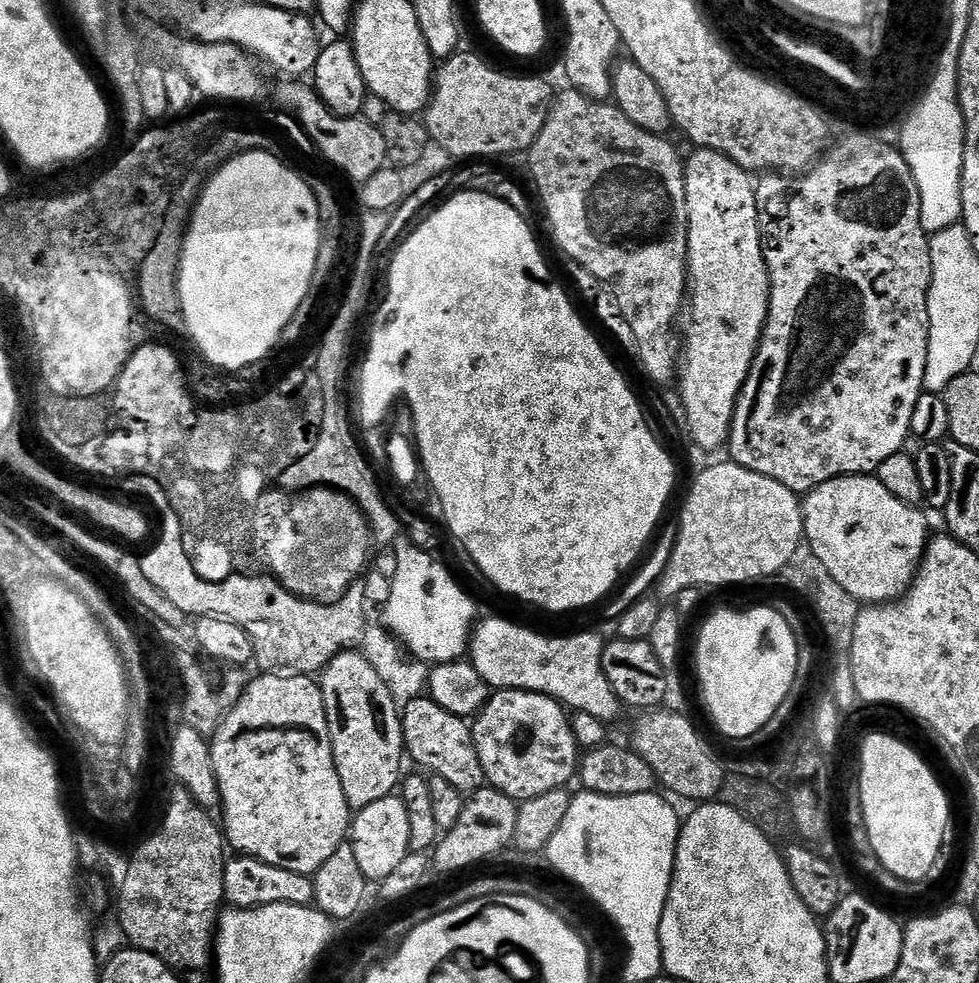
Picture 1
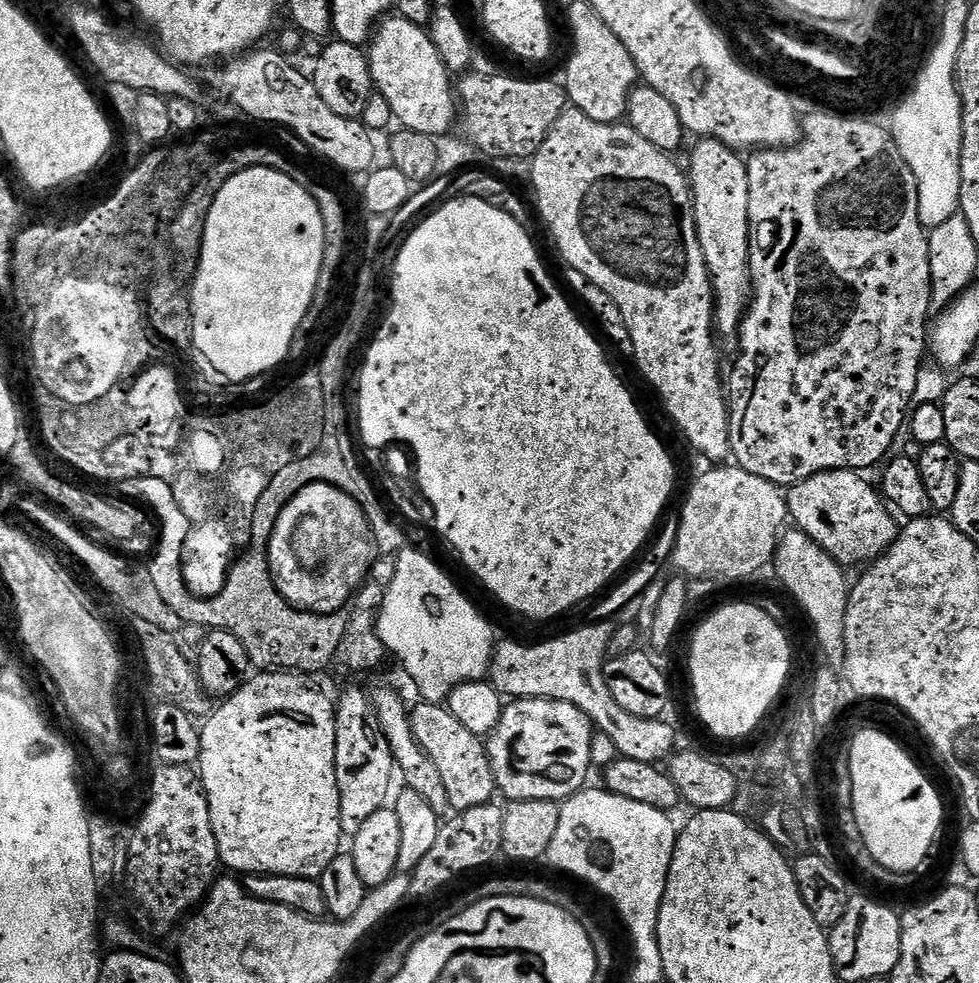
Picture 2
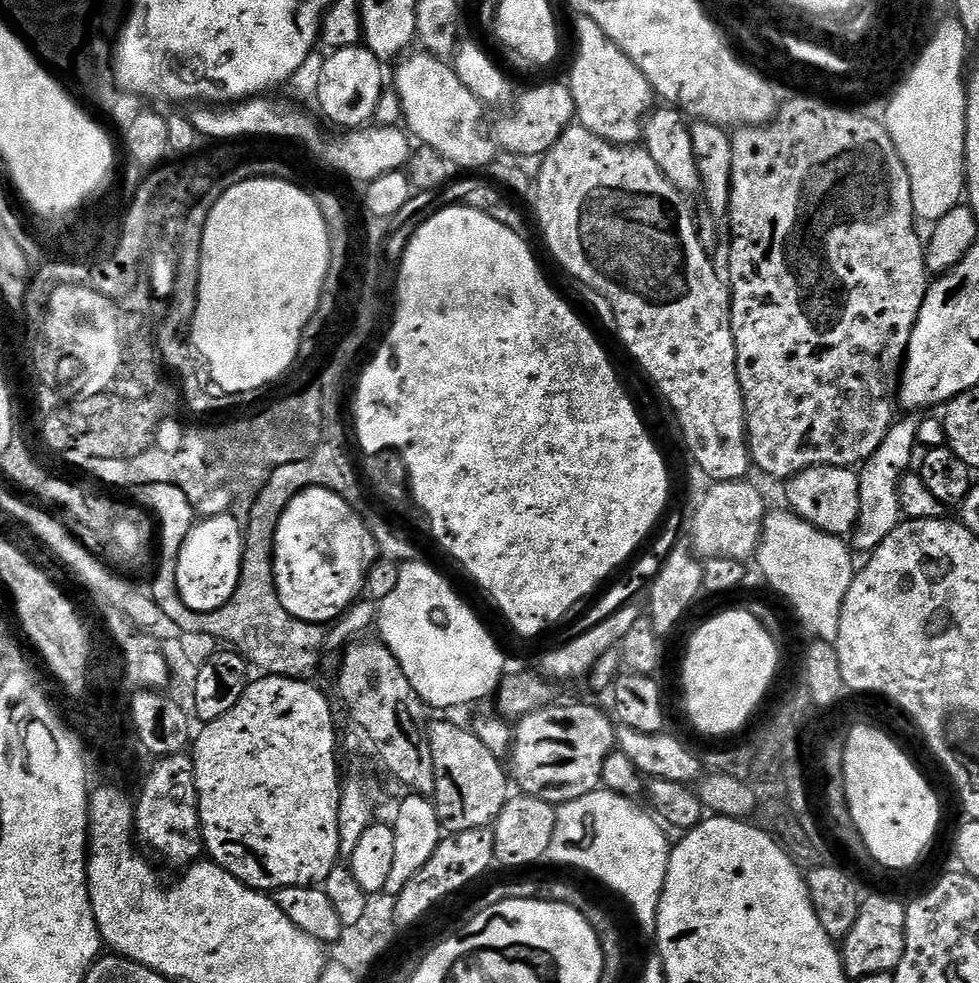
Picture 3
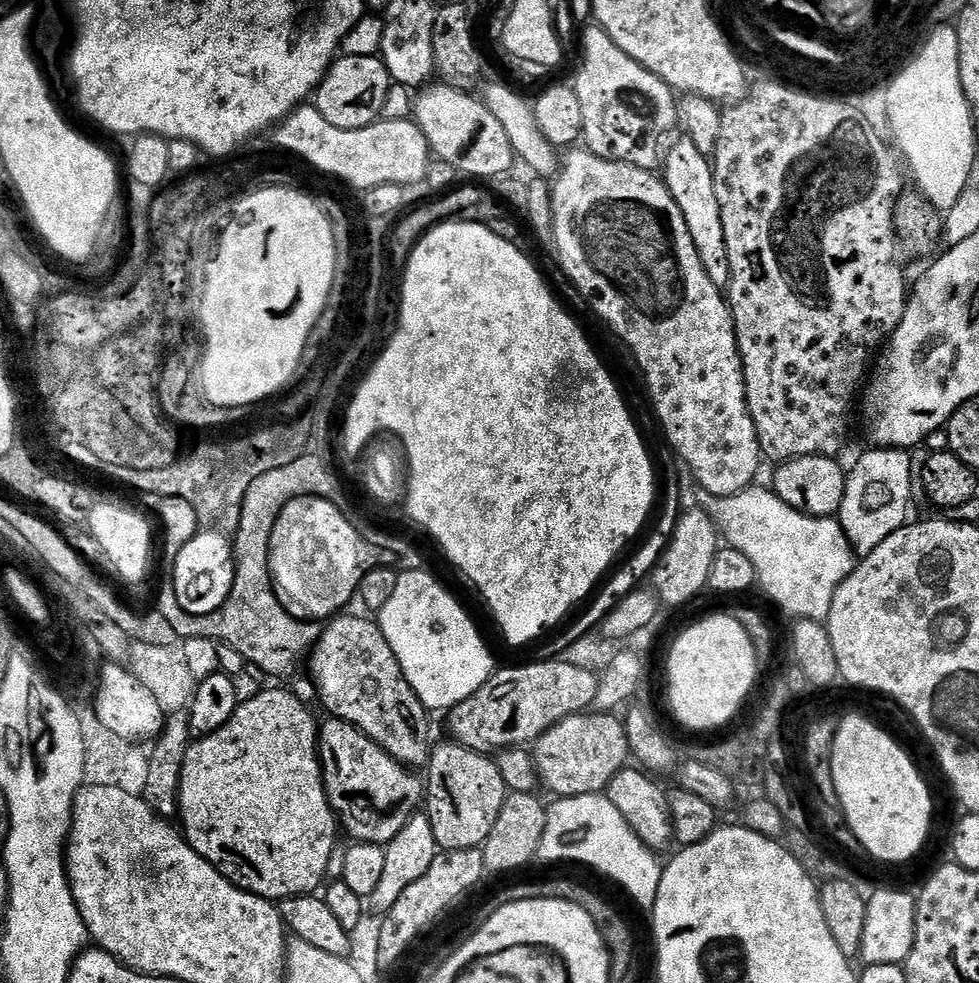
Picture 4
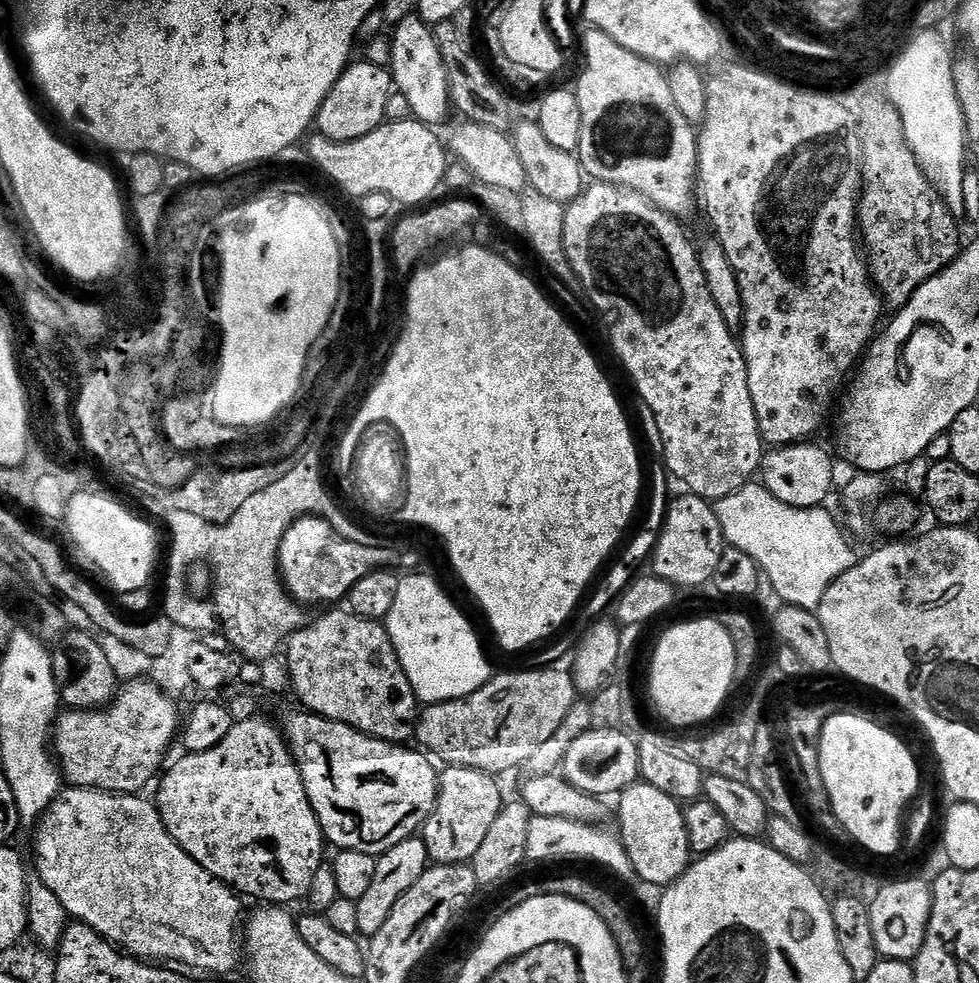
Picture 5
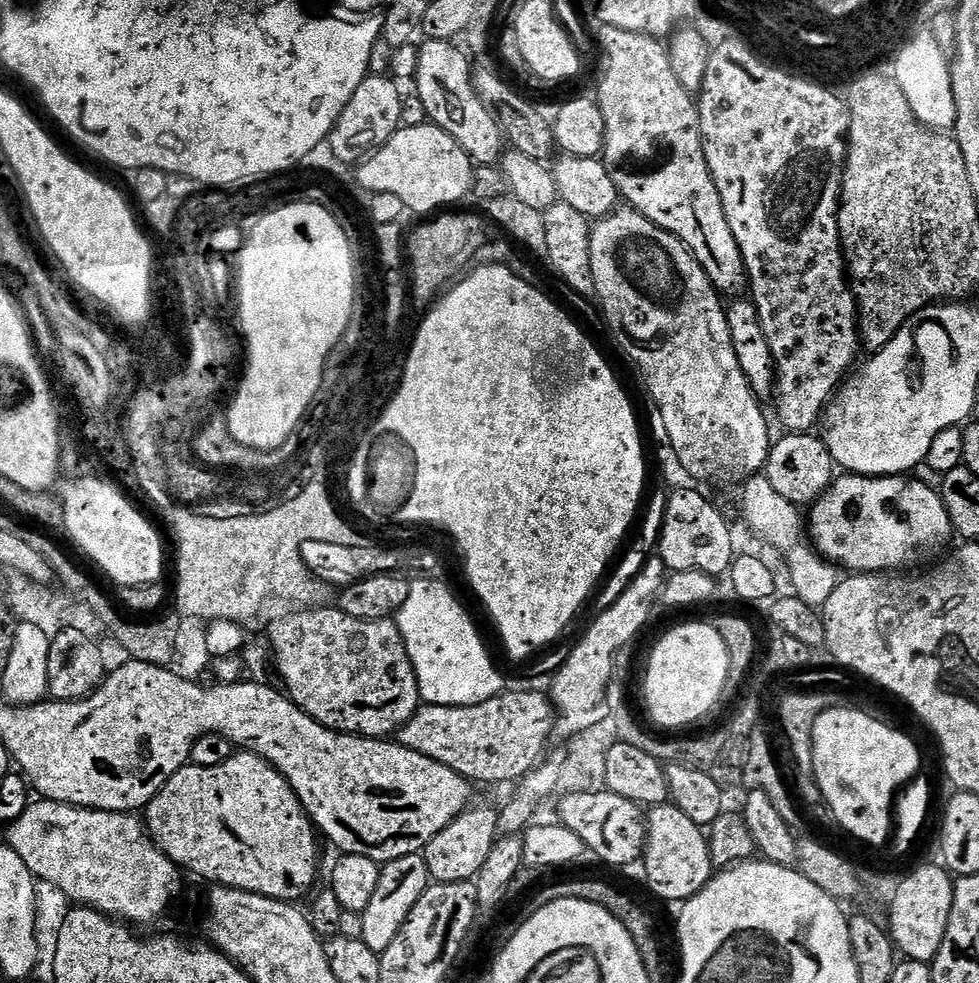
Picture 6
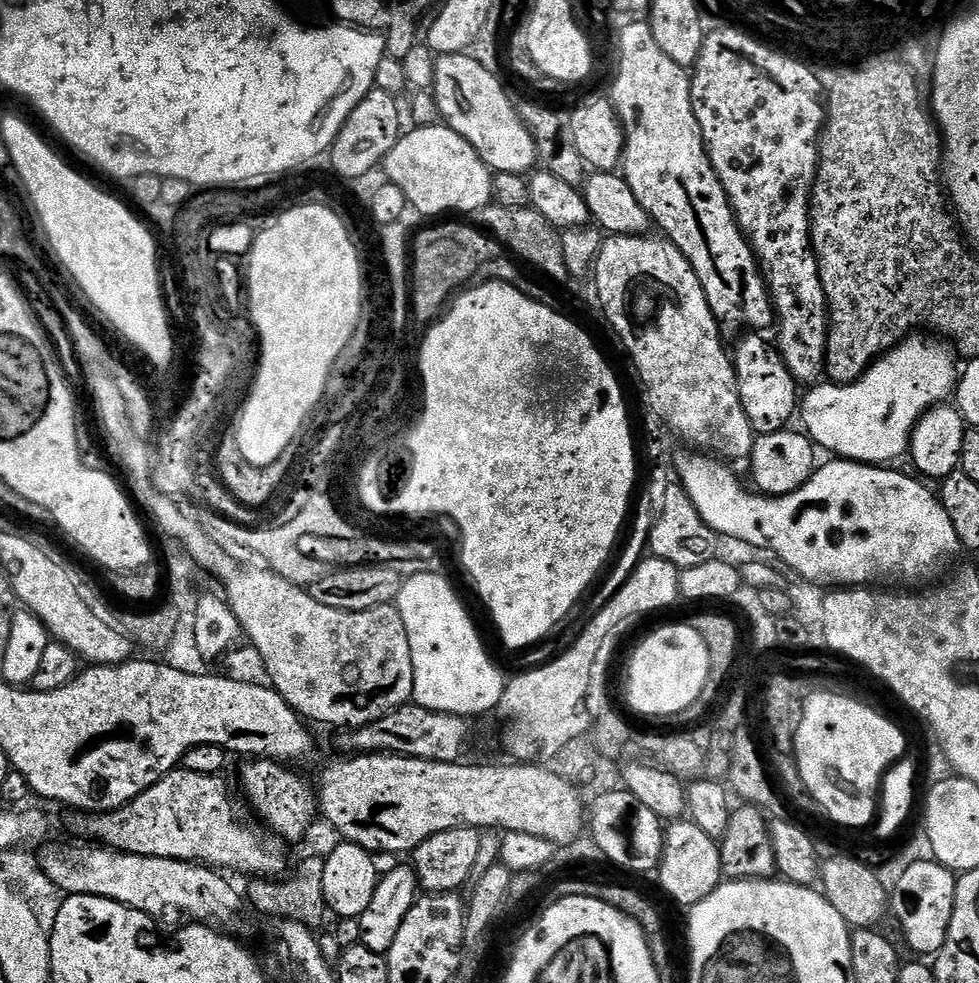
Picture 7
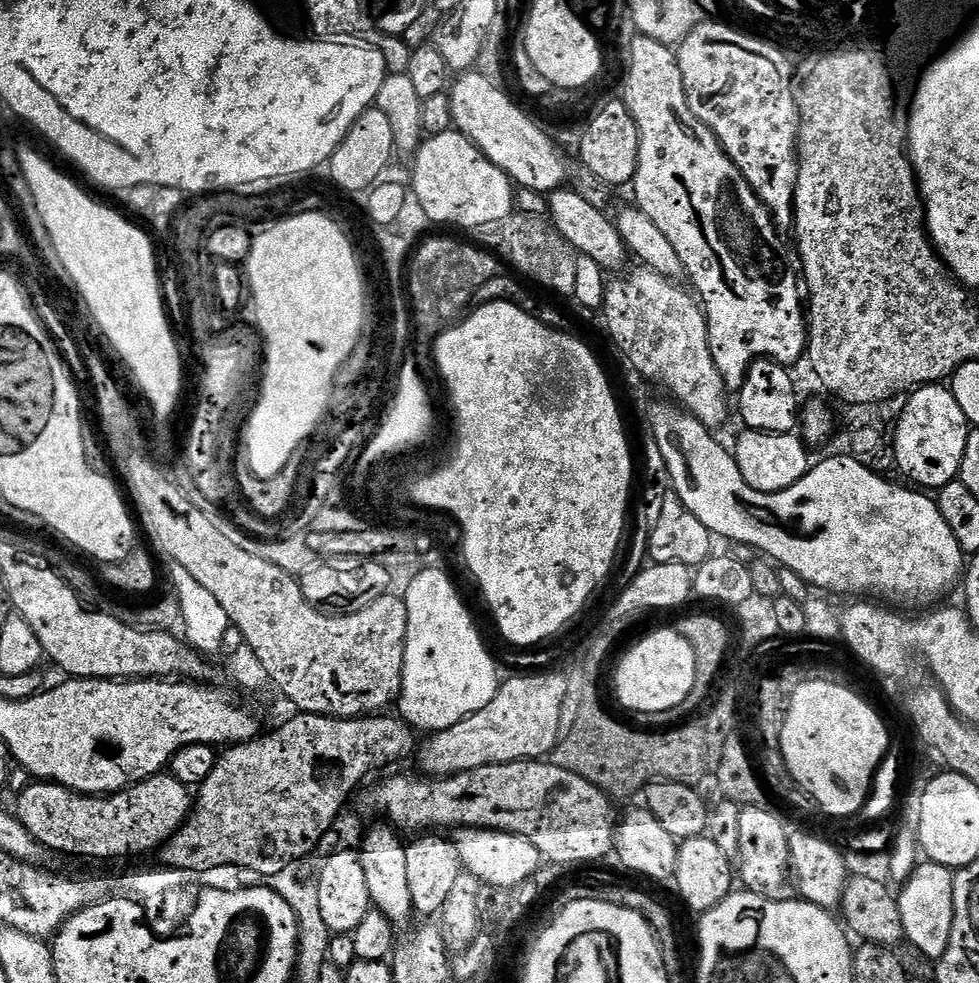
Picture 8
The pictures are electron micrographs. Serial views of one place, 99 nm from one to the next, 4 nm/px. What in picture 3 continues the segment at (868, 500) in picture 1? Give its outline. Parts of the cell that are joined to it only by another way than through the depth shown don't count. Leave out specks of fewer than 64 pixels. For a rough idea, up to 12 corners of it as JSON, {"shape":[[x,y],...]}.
{"shape":[[807,468],[787,481],[787,507],[822,532],[859,522],[859,475]]}

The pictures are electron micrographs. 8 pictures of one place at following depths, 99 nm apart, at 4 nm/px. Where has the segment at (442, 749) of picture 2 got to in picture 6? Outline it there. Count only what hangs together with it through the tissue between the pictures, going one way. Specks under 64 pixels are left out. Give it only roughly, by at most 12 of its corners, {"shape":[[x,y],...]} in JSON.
{"shape":[[465,807],[423,845],[433,881],[468,882],[498,838],[497,809]]}

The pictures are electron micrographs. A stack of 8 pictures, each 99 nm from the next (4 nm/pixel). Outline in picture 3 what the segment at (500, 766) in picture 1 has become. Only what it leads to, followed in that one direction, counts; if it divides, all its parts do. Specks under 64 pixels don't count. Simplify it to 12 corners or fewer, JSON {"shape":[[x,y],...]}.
{"shape":[[592,704],[515,725],[510,776],[554,805],[597,791],[618,744]]}

